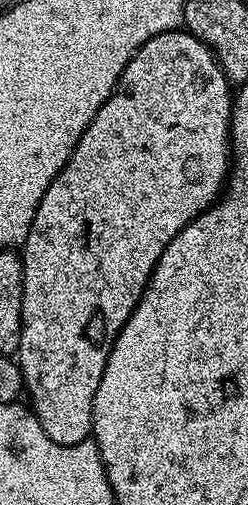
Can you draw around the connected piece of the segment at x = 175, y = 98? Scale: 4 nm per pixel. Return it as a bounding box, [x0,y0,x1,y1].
[16,29,232,445]

